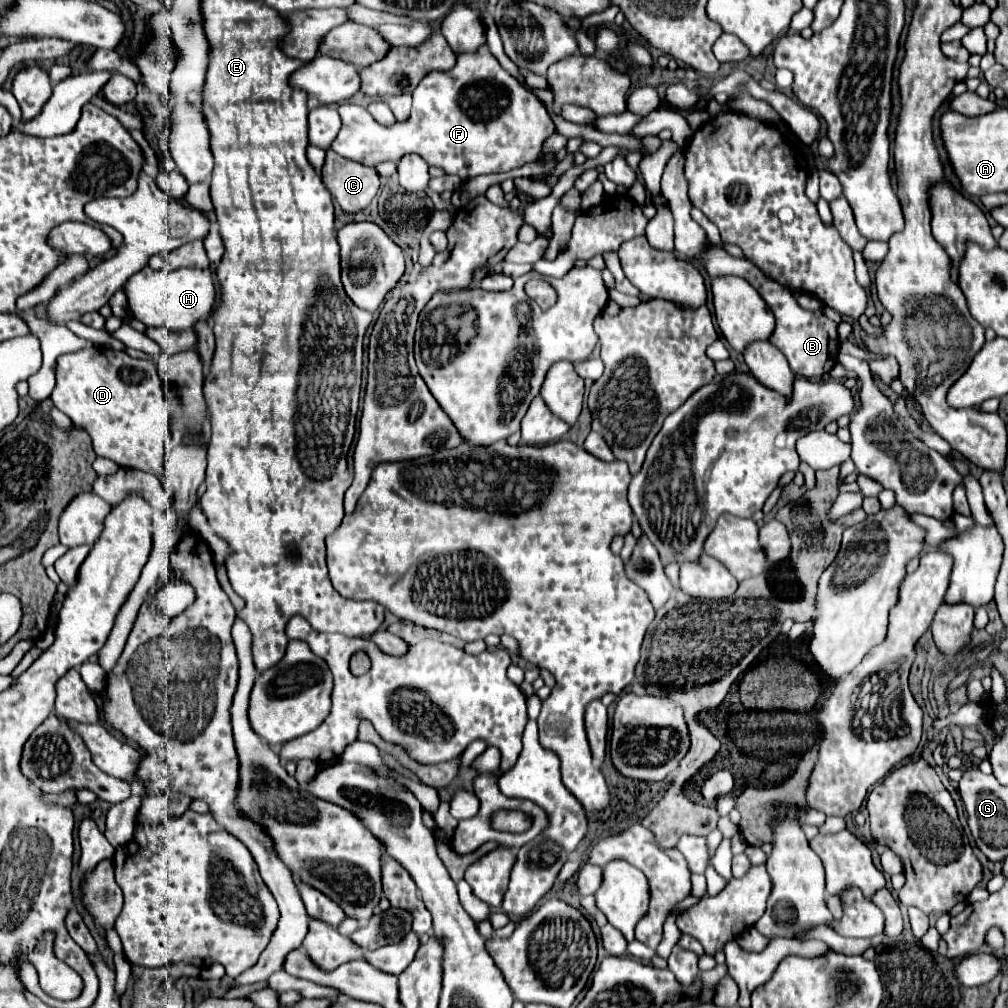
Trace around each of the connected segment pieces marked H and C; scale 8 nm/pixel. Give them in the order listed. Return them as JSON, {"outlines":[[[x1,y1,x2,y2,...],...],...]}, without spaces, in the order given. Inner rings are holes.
{"outlines":[[[149,265,127,279,123,287,129,303,131,317,139,319,149,327,165,327,169,331,191,329,195,321,207,317,215,305,215,283,213,273,209,269,189,269,181,267,175,271,157,271],[139,285,139,287,127,287]],[[327,149,321,179,345,213,361,211,379,191,379,177,373,167,343,159,331,149]]]}

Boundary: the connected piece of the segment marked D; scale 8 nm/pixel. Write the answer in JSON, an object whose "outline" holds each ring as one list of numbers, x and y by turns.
{"outline":[[89,347,89,349,81,349,81,351,75,351,75,353,61,355,57,359,55,375,57,375,57,385,55,385,53,393,51,393,51,399,53,399,55,407,59,407,59,411,63,411,77,427,87,429,87,433,91,435,93,451,95,451,97,457,111,459,123,469,137,469,137,471,145,471,145,473,153,473,153,475,161,475,163,473,165,439,167,439,167,401,165,401,165,395,163,395,163,381,159,379,159,369,157,369,157,361,155,359,133,359,125,351,115,351,111,347]]}

